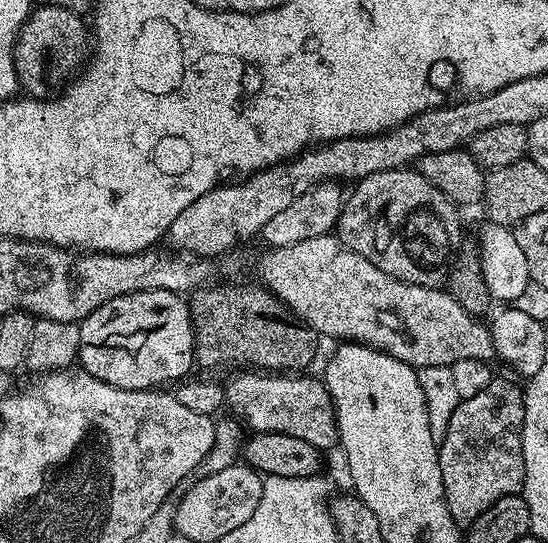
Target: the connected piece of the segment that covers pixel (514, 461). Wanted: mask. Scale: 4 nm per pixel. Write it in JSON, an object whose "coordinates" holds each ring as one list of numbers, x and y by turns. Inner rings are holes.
{"coordinates":[[495,376,484,391,459,400,456,411,448,423,448,431,438,447,440,475,444,479,444,495,448,511,460,527,470,525,496,499,513,493,521,494,524,483,524,451,522,450,522,424,524,423,524,389,514,381]]}

